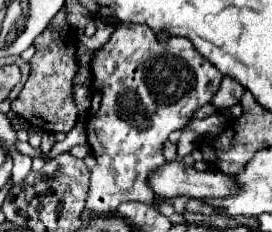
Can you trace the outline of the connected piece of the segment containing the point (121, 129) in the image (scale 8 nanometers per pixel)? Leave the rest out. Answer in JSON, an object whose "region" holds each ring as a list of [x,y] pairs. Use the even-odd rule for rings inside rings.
{"region":[[[116,24],[116,28],[114,28],[110,40],[108,40],[104,46],[100,46],[100,48],[92,54],[90,70],[92,70],[94,80],[92,80],[92,84],[90,84],[90,94],[92,94],[90,100],[92,100],[92,106],[90,106],[90,112],[88,112],[88,118],[86,118],[86,134],[88,134],[88,146],[90,146],[90,150],[92,150],[92,156],[96,158],[96,164],[92,166],[92,174],[90,174],[90,192],[88,192],[86,208],[92,210],[92,212],[96,212],[96,214],[108,214],[108,212],[112,214],[112,212],[116,212],[116,208],[118,208],[122,202],[134,200],[134,202],[152,204],[152,202],[156,202],[156,194],[150,190],[146,178],[148,178],[148,174],[150,174],[154,168],[158,168],[158,164],[164,162],[164,156],[162,156],[162,144],[164,144],[164,140],[168,138],[170,132],[186,128],[190,116],[192,116],[200,106],[204,106],[204,104],[208,104],[208,102],[212,100],[214,92],[218,90],[218,86],[220,86],[220,82],[222,82],[222,74],[220,74],[218,68],[214,68],[204,56],[198,54],[198,50],[190,44],[190,40],[180,38],[180,36],[170,36],[166,42],[160,42],[160,40],[156,38],[156,34],[150,32],[150,28],[146,28],[144,24],[142,24],[142,26],[140,26],[140,24],[138,24],[138,26],[136,26],[136,24]]]}

